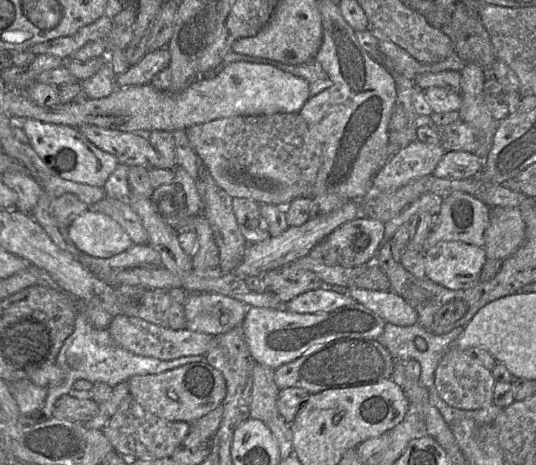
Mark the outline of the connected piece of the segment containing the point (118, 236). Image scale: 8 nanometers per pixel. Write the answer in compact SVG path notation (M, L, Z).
M87 210L76 217L67 234L80 251L98 258L112 257L133 244L117 221L94 210Z

